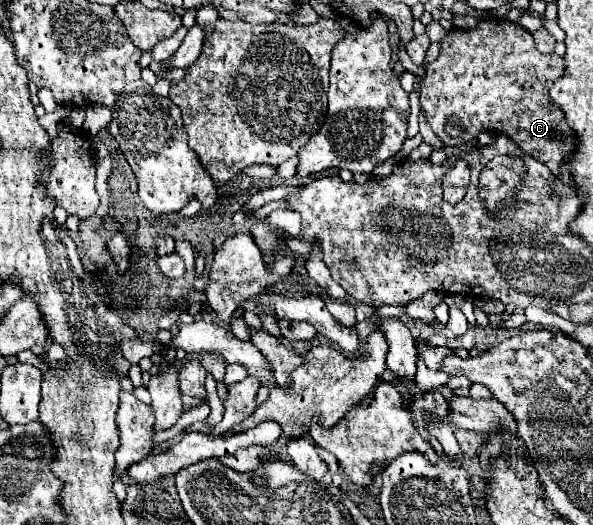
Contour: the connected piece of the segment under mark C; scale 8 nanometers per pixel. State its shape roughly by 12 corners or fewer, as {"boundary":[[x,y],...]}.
{"boundary":[[501,16],[451,28],[421,82],[433,132],[509,136],[563,184],[565,60]]}

